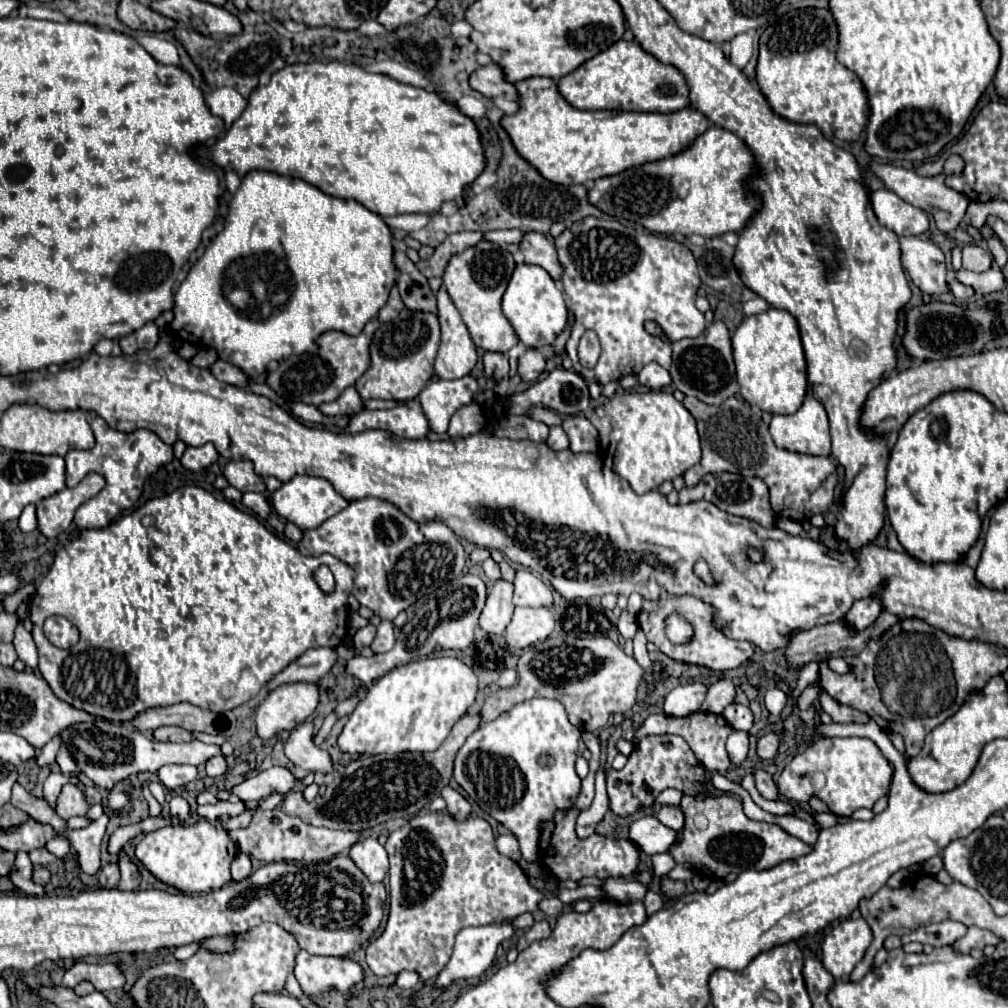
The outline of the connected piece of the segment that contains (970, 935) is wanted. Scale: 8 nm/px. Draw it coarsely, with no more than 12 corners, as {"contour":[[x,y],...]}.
{"contour":[[969,927],[955,941],[961,953],[985,945],[999,945],[1003,939],[991,931]]}

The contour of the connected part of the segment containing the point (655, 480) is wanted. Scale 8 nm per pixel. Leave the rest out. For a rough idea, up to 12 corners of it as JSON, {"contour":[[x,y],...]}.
{"contour":[[623,393],[590,418],[635,493],[701,461],[671,393]]}

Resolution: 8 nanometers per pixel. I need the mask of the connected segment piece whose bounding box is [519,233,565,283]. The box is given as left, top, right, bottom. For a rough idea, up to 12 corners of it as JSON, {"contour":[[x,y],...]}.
{"contour":[[525,233],[525,263],[545,267],[557,283],[565,267],[555,243],[543,233]]}

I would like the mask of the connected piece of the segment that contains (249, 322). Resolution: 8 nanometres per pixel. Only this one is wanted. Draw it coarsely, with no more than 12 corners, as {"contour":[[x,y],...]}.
{"contour":[[249,171],[173,333],[249,377],[397,283],[353,199]]}

